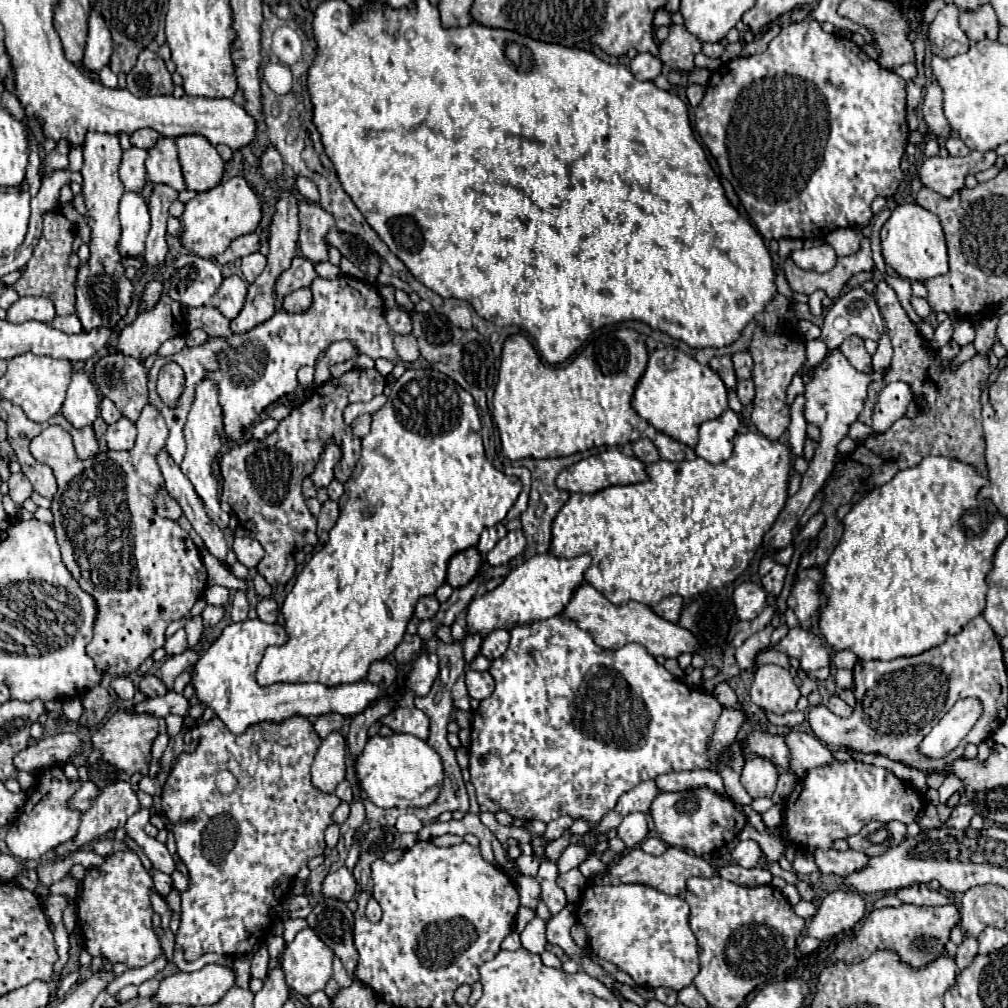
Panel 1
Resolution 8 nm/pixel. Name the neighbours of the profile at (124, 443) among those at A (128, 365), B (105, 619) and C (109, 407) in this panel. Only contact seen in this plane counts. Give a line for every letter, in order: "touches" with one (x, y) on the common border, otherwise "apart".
A: touches (129, 420)
B: touches (134, 442)
C: touches (116, 421)

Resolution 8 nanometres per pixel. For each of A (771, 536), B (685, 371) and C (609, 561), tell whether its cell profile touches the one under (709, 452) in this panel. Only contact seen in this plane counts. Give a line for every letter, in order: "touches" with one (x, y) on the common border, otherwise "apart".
A: apart
B: touches (703, 422)
C: touches (723, 460)

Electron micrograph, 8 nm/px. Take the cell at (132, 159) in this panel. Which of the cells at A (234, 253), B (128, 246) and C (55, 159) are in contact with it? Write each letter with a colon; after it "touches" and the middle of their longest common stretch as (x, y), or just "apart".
A: apart
B: touches (135, 191)
C: apart

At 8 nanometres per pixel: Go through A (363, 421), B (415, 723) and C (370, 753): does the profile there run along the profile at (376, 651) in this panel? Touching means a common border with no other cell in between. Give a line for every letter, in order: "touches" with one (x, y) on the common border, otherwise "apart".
A: touches (370, 426)
B: apart
C: apart

